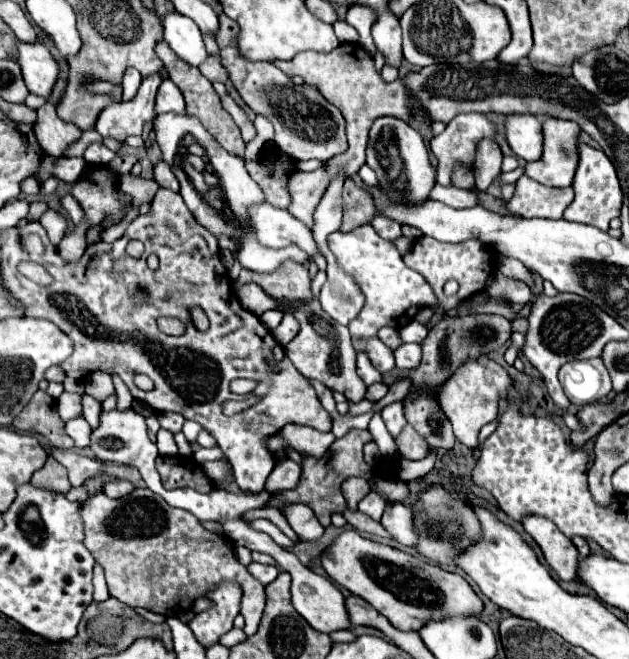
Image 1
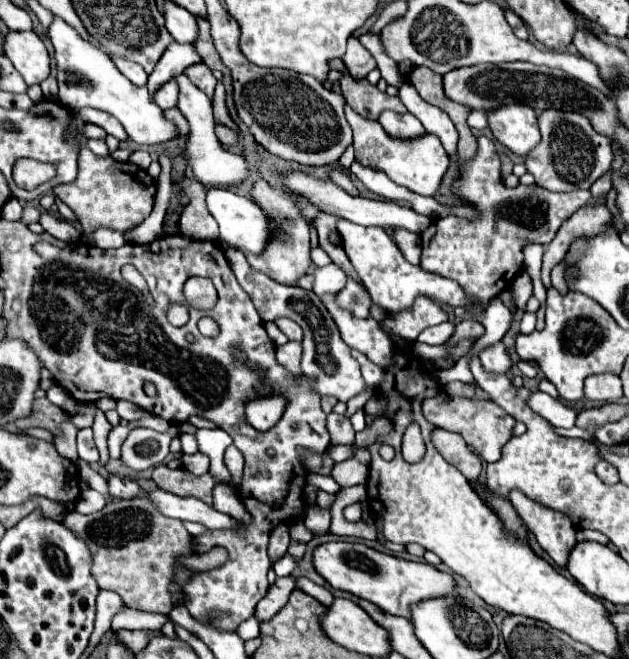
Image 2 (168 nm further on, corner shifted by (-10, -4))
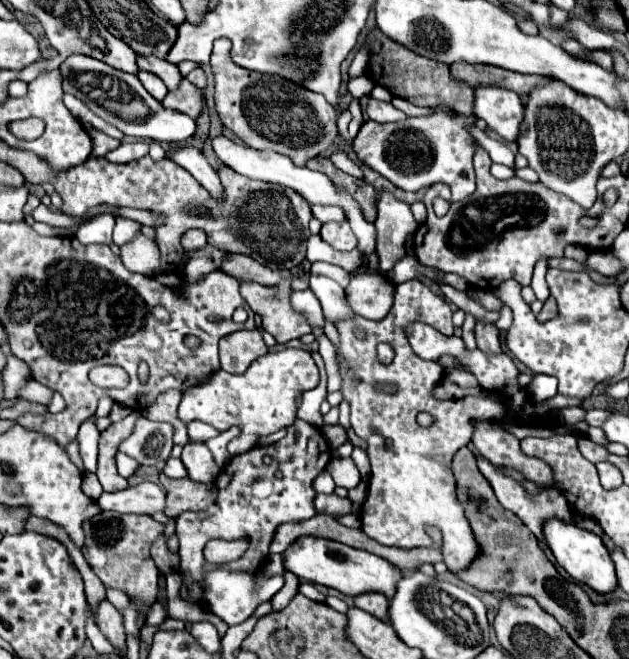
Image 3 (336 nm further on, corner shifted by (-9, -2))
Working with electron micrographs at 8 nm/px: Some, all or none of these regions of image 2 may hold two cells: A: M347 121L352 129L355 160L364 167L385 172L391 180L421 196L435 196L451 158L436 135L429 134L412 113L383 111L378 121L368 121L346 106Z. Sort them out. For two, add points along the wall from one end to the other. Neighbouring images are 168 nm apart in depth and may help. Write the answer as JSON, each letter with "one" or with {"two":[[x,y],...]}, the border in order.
{"A":{"two":[[378,121],[383,130],[389,136],[396,139],[413,139],[427,133]]}}

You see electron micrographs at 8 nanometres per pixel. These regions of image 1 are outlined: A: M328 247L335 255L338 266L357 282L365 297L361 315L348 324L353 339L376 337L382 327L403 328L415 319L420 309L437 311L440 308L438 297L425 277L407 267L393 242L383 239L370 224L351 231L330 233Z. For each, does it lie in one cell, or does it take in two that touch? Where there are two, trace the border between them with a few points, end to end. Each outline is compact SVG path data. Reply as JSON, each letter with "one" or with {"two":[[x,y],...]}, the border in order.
{"A":"one"}

